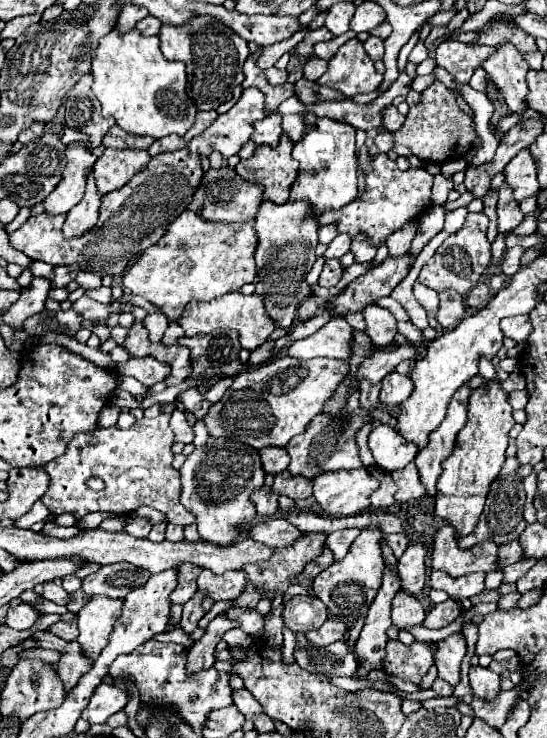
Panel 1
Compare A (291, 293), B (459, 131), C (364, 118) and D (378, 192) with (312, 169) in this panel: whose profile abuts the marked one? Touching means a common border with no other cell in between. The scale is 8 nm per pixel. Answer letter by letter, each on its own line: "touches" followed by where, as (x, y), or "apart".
A: touches (307, 201)
B: apart
C: touches (338, 120)
D: touches (339, 208)

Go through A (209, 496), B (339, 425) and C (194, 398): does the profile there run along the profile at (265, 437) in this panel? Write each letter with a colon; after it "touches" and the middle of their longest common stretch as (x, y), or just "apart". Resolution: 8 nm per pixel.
A: touches (236, 440)
B: touches (304, 429)
C: touches (207, 411)

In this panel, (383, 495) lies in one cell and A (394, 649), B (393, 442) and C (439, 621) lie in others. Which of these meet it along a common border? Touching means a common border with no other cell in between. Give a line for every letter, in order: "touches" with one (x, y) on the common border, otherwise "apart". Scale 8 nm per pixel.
A: apart
B: touches (383, 470)
C: apart

